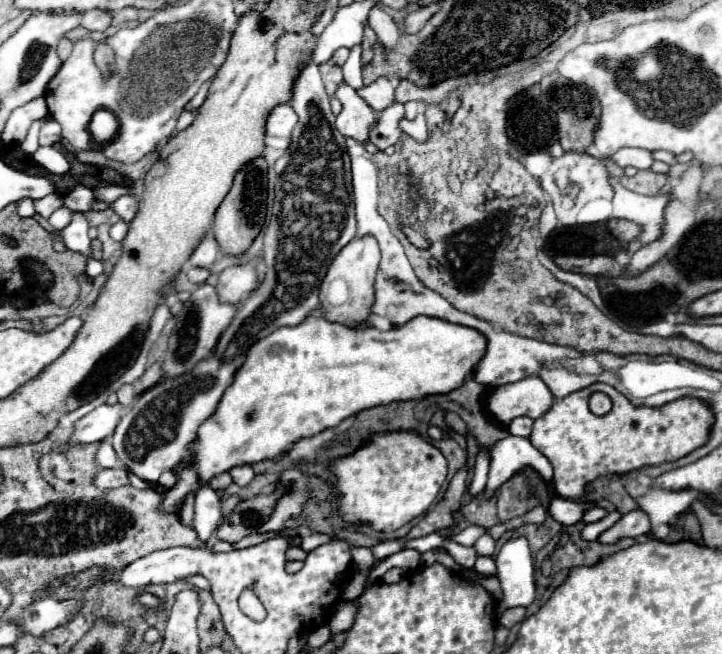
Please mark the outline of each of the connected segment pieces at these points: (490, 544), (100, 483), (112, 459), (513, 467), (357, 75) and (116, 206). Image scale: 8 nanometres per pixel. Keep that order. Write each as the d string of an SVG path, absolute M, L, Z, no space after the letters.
M483 534L473 548L477 550L477 556L491 556L495 550L495 540L489 534Z
M99 470L93 476L93 484L95 484L95 488L105 490L105 492L113 490L113 488L119 488L123 484L129 484L127 470Z
M105 440L105 442L101 444L101 448L97 450L95 464L97 464L99 468L115 468L115 466L117 466L117 456L115 456L115 452L113 452L111 440Z
M509 436L505 440L499 440L489 454L491 454L491 468L485 486L485 498L493 498L495 492L501 488L501 484L507 482L511 476L515 476L525 466L535 468L545 484L553 482L551 462L529 442L529 438Z
M361 44L353 46L347 62L343 64L343 80L349 86L355 86L357 90L363 86L363 80L361 80L361 52L363 52Z
M121 196L117 202L113 202L113 204L109 204L125 222L131 222L133 220L133 216L135 216L135 212L137 212L137 198L133 198L133 196Z

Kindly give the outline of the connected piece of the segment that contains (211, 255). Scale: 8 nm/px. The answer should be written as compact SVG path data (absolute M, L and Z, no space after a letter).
M211 234L205 236L205 240L201 240L201 244L195 248L193 256L189 258L189 266L193 268L211 268L217 260L219 260L221 252L217 248L217 242L213 240Z

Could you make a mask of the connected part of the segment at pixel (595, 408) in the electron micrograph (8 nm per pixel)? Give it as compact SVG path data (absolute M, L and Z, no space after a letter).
M595 392L595 394L591 396L591 412L597 414L597 416L605 416L609 410L611 410L611 400L609 400L609 396L603 394L603 392Z

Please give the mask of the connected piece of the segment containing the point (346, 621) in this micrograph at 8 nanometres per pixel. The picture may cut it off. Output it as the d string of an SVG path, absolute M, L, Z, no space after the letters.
M345 602L339 612L335 614L335 618L329 622L329 628L331 628L331 634L339 634L341 630L349 628L349 624L353 622L353 612L355 612L355 606L351 602Z

